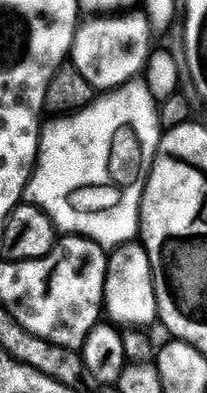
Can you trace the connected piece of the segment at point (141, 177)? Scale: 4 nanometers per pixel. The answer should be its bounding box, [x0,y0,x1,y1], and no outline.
[26,107,154,249]

